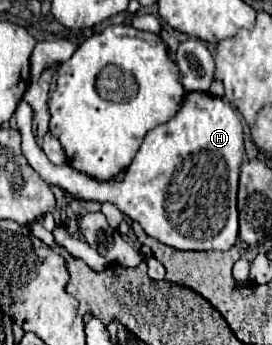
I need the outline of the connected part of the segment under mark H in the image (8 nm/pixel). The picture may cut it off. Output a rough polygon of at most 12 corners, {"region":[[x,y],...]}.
{"region":[[189,92],[123,180],[49,162],[17,106],[23,154],[79,200],[111,202],[177,250],[239,238],[243,124]]}

